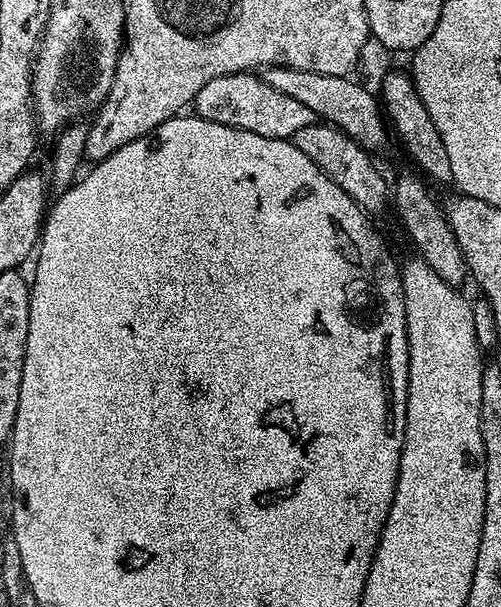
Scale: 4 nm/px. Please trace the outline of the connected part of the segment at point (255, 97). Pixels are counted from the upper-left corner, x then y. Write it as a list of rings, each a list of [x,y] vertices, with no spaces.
[[[236,72],[211,78],[211,82],[199,90],[191,108],[207,122],[219,122],[223,126],[251,130],[251,134],[263,134],[263,138],[280,140],[292,140],[299,130],[303,130],[303,126],[311,126],[315,122],[313,112],[303,106],[303,102],[267,86],[264,78],[253,72]]]

